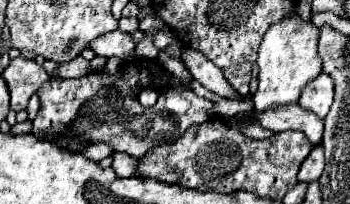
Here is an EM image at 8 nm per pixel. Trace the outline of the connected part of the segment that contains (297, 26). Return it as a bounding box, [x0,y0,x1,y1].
[253,16,321,112]

